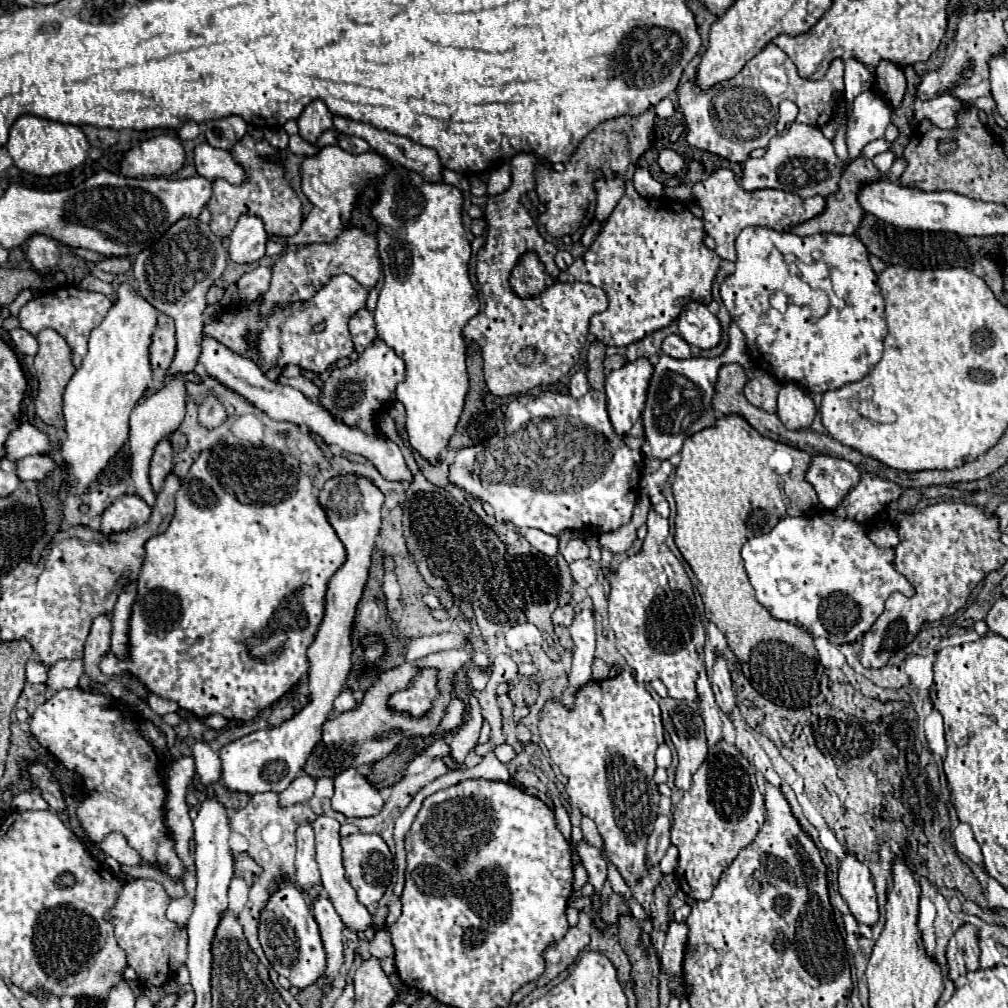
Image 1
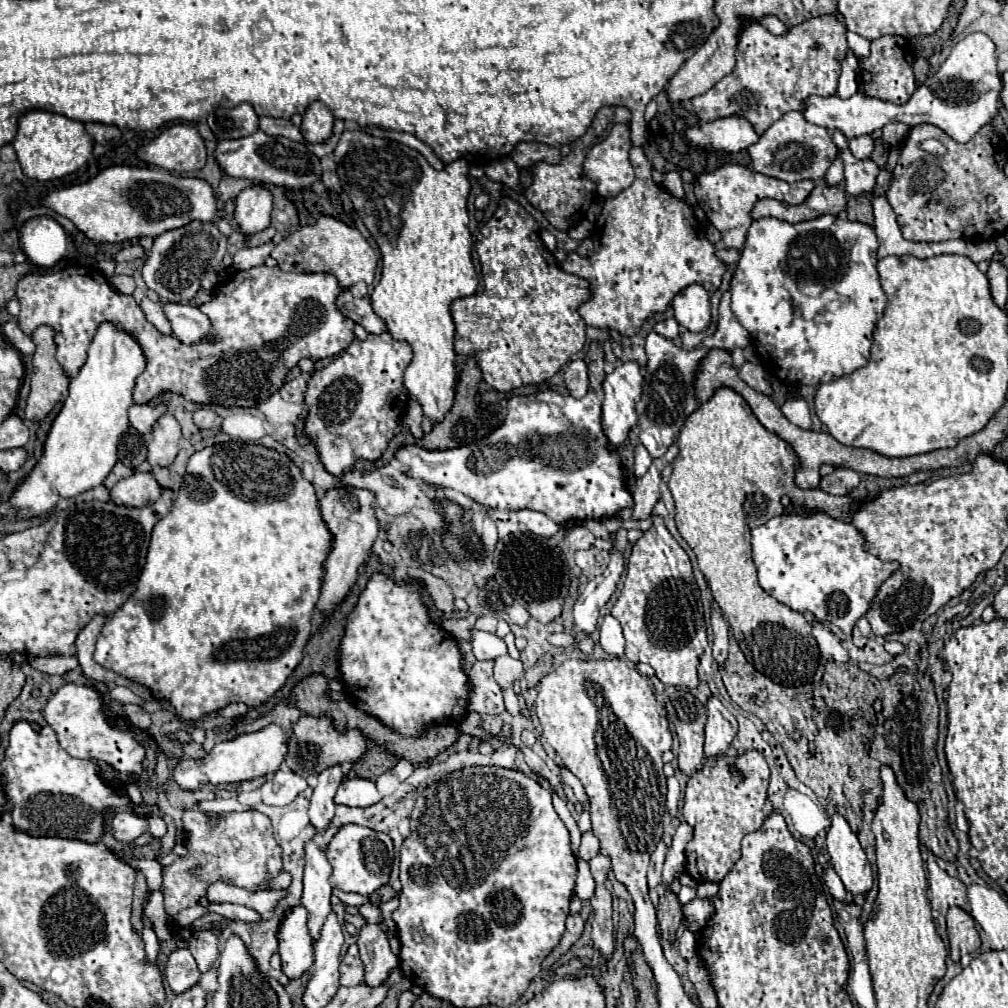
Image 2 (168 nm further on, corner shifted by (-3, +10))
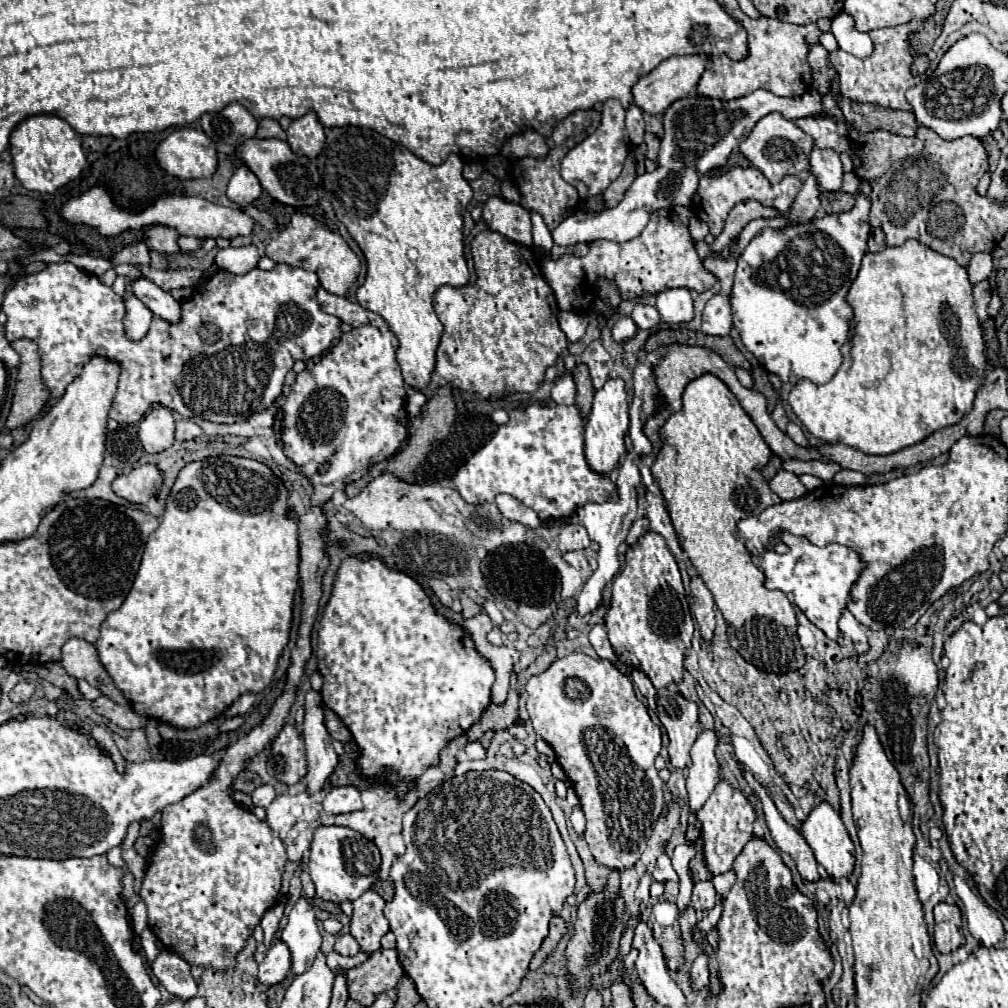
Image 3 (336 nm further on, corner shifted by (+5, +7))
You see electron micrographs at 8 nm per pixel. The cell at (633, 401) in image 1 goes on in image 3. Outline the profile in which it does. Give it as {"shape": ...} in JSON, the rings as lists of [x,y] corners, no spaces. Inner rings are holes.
{"shape":[[[619,377],[607,379],[607,383],[599,391],[595,391],[593,409],[585,423],[585,457],[591,469],[595,469],[597,473],[609,475],[615,467],[619,467],[619,461],[625,455],[625,433],[629,429],[627,405],[625,381]]]}

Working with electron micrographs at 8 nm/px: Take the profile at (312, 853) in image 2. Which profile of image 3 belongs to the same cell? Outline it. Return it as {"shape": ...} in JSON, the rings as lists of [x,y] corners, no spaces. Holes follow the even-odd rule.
{"shape":[[[301,895],[287,915],[287,927],[281,931],[281,939],[289,945],[293,957],[293,973],[305,973],[321,947],[321,933],[317,927],[317,917],[313,905]]]}

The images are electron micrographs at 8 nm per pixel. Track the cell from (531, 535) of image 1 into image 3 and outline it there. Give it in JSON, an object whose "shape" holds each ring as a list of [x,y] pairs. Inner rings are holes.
{"shape":[[[497,495],[495,505],[499,507],[499,511],[501,511],[507,519],[511,519],[511,521],[515,521],[515,523],[527,525],[529,529],[537,529],[537,527],[541,525],[539,515],[537,515],[533,509],[525,507],[521,501],[517,501],[517,499],[511,497],[511,495]]]}

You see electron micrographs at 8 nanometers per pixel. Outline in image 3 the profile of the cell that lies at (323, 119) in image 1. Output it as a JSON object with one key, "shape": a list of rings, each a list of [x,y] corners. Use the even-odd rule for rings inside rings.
{"shape":[[[309,111],[307,115],[295,119],[287,129],[287,143],[299,155],[307,155],[309,159],[317,157],[325,143],[325,133],[319,117]]]}

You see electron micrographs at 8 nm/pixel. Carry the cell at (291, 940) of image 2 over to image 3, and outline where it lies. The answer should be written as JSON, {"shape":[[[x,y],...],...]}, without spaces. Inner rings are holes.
{"shape":[[[275,941],[269,949],[263,963],[259,963],[259,983],[263,985],[277,985],[281,983],[291,971],[291,951],[283,941]]]}

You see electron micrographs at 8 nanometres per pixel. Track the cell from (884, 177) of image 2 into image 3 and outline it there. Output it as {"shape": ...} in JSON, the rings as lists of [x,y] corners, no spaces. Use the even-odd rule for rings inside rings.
{"shape":[[[857,193],[857,203],[847,213],[825,215],[783,229],[765,227],[751,239],[751,243],[737,259],[737,271],[735,271],[733,291],[731,291],[733,325],[739,329],[743,345],[757,357],[763,369],[777,375],[785,383],[797,385],[797,381],[803,379],[809,379],[813,383],[827,383],[841,367],[843,361],[841,345],[849,341],[849,323],[853,317],[853,309],[847,303],[847,291],[855,281],[861,259],[867,251],[867,239],[871,233],[869,209],[871,209],[871,199],[863,193]],[[797,263],[817,263],[817,267],[823,265],[823,291],[801,289],[801,287],[819,287],[819,285],[799,285],[799,289],[789,289],[789,285],[781,285],[779,281],[781,271],[787,273],[789,267],[793,267],[795,271]]]}

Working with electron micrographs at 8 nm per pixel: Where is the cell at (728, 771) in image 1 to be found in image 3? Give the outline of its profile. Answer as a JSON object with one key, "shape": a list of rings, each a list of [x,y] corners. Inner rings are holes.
{"shape":[[[719,779],[713,795],[705,801],[705,805],[697,813],[697,821],[701,825],[703,839],[703,857],[711,875],[721,875],[731,869],[733,859],[753,837],[753,823],[757,819],[753,803],[745,797],[743,791],[729,785],[727,779]]]}

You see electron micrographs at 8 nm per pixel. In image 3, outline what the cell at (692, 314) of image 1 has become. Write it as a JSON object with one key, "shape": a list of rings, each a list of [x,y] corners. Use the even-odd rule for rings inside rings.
{"shape":[[[667,289],[657,295],[657,311],[669,325],[689,323],[693,319],[693,297],[689,289]]]}

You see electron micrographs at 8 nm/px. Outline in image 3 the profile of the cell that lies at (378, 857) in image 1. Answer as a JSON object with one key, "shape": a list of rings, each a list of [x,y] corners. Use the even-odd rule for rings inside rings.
{"shape":[[[317,827],[309,849],[309,873],[317,897],[333,903],[355,901],[379,879],[381,853],[377,845],[347,827]]]}

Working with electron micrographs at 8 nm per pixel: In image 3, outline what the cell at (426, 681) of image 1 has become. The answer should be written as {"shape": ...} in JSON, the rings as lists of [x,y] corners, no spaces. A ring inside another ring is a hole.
{"shape":[[[349,557],[341,563],[339,571],[337,571],[337,581],[333,585],[333,595],[325,607],[325,613],[323,613],[323,619],[321,619],[321,627],[319,627],[319,645],[317,645],[317,667],[319,667],[319,673],[323,675],[323,689],[321,689],[321,697],[323,697],[323,703],[325,707],[329,707],[331,711],[335,711],[341,721],[349,727],[355,743],[359,745],[361,749],[361,757],[357,759],[357,769],[361,775],[365,777],[373,777],[373,775],[381,775],[389,785],[395,785],[397,791],[405,793],[407,789],[411,789],[415,785],[415,781],[425,773],[427,767],[435,765],[437,763],[437,757],[439,757],[439,751],[457,735],[463,735],[473,723],[477,723],[483,715],[483,711],[487,709],[487,705],[491,703],[491,685],[495,681],[495,675],[493,675],[493,669],[491,665],[475,651],[475,645],[469,637],[469,633],[443,619],[441,615],[435,613],[433,605],[431,605],[431,599],[427,597],[427,593],[423,591],[423,587],[411,579],[409,575],[401,573],[401,571],[393,571],[389,569],[387,565],[383,565],[379,559],[369,559],[369,561],[363,561],[363,559],[357,559],[357,557]]]}

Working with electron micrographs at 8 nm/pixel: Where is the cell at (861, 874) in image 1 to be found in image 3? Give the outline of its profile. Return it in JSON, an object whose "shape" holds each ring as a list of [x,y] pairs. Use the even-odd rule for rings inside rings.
{"shape":[[[821,803],[817,805],[809,817],[803,821],[803,827],[801,827],[801,835],[807,839],[809,847],[815,851],[815,857],[817,857],[817,863],[821,867],[825,867],[825,871],[833,877],[833,879],[843,879],[843,877],[849,877],[853,873],[853,867],[855,867],[855,847],[853,847],[853,841],[839,817],[837,811],[833,811],[833,807],[829,803]]]}

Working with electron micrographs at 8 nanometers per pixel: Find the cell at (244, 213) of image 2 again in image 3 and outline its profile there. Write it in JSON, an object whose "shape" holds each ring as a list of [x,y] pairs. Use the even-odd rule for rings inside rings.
{"shape":[[[245,165],[237,167],[229,181],[227,197],[233,203],[237,203],[241,209],[247,209],[255,199],[259,199],[259,195],[261,195],[259,179]]]}

